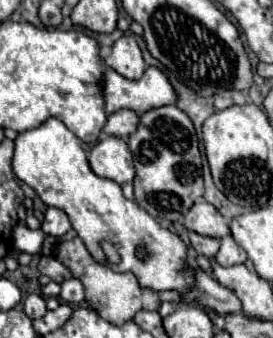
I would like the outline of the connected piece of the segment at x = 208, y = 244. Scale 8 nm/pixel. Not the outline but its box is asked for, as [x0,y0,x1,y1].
[188,232,220,258]

